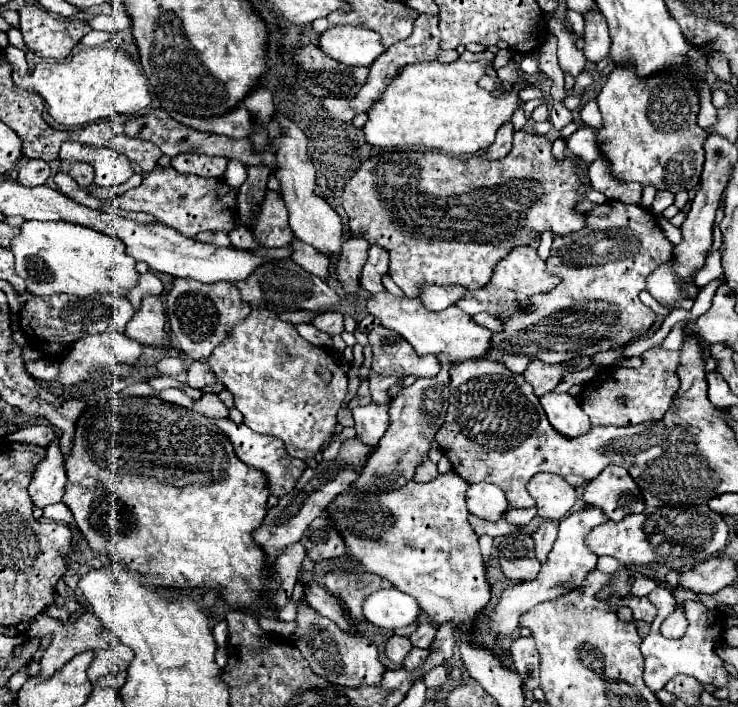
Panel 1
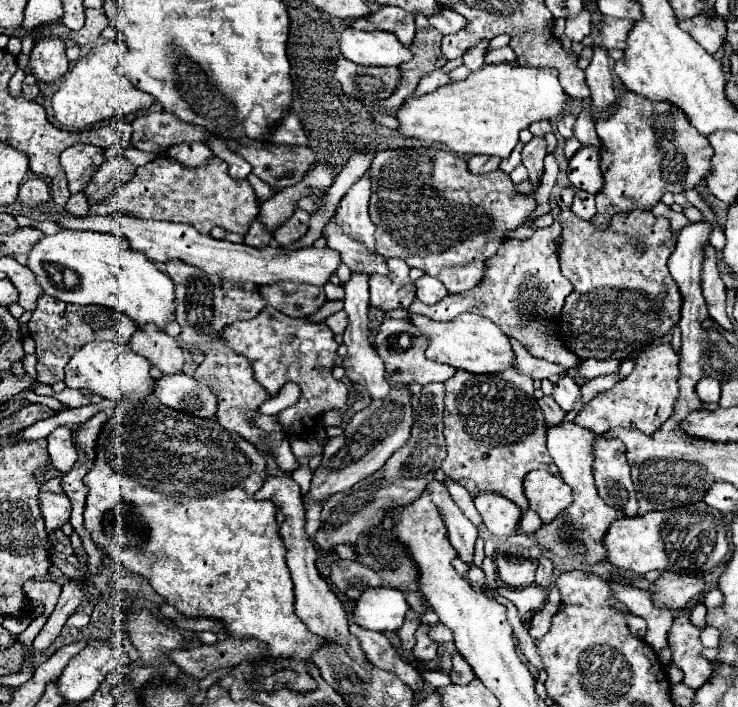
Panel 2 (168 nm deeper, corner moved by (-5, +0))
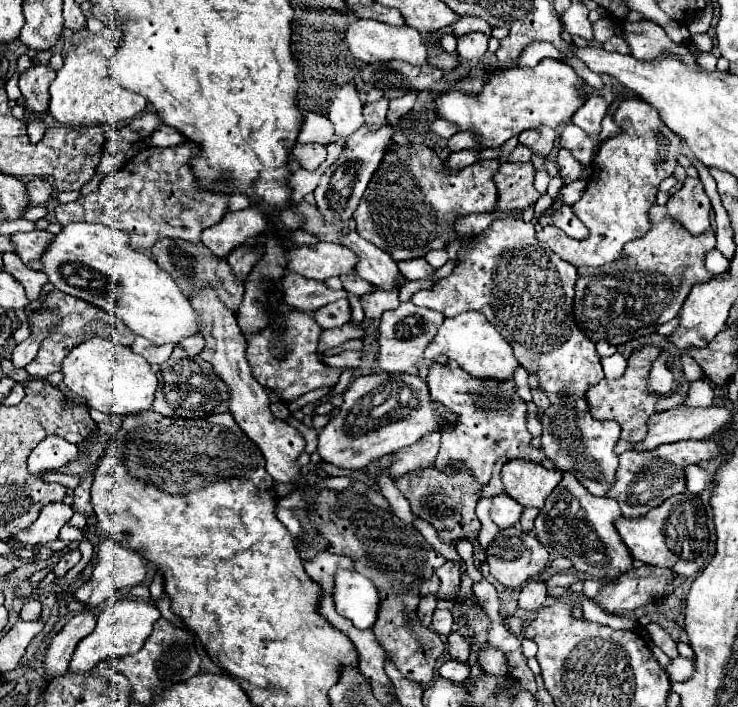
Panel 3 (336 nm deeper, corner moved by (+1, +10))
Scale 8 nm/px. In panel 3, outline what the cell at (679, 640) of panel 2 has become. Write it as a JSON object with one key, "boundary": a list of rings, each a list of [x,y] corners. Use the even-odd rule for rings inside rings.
{"boundary":[[[676,658],[666,666],[666,672],[672,682],[686,682],[694,674],[694,662],[690,658]]]}

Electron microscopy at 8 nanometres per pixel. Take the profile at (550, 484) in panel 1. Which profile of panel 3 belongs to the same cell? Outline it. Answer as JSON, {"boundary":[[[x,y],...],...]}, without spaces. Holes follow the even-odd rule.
{"boundary":[[[510,460],[502,466],[502,484],[506,494],[526,508],[542,508],[544,500],[560,480],[562,472],[548,470],[530,460]]]}

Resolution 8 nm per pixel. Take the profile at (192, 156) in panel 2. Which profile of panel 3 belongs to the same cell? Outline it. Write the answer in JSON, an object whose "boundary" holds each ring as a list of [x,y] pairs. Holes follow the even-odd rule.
{"boundary":[[[160,124],[154,130],[154,134],[148,138],[148,144],[152,144],[152,146],[176,146],[182,142],[184,142],[184,136],[166,124]]]}

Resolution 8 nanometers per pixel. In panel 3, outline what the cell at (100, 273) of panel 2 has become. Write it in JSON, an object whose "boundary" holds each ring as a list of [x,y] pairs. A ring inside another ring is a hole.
{"boundary":[[[86,222],[68,224],[48,246],[42,258],[44,262],[42,272],[48,274],[50,282],[60,292],[70,294],[74,298],[82,298],[98,308],[108,310],[110,314],[118,316],[134,334],[148,338],[154,346],[180,344],[184,338],[198,334],[202,330],[202,320],[192,308],[190,300],[178,288],[176,280],[166,270],[158,268],[158,264],[150,256],[146,256],[144,252],[132,250],[128,246],[128,238],[130,236],[126,236],[126,232],[120,232],[102,224],[86,224]]]}

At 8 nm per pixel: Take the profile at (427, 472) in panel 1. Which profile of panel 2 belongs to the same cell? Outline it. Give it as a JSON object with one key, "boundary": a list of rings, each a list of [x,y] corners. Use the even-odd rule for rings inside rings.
{"boundary":[[[432,480],[426,488],[432,496],[432,502],[436,504],[436,508],[440,510],[440,514],[444,516],[444,524],[448,530],[448,538],[450,544],[456,548],[458,556],[472,564],[472,554],[474,554],[474,542],[478,538],[478,528],[462,514],[462,510],[456,506],[456,502],[452,500],[450,492],[446,490],[446,486],[438,480]]]}

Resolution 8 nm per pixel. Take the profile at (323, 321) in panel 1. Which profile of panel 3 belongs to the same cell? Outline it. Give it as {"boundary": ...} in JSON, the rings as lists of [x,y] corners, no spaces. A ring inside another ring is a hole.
{"boundary":[[[344,298],[344,300],[338,300],[330,306],[324,306],[320,310],[314,312],[314,318],[318,322],[320,328],[338,328],[338,326],[344,326],[350,322],[350,302]]]}

